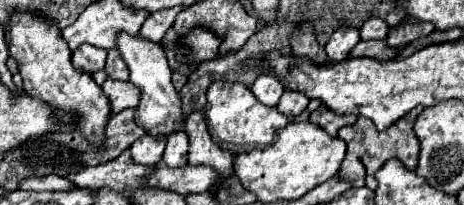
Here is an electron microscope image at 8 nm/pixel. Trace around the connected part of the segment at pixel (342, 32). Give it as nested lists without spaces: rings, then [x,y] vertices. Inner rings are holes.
[[[342,27],[336,29],[330,37],[330,41],[326,43],[326,55],[330,61],[342,61],[348,57],[348,53],[352,51],[352,47],[360,41],[360,31],[352,29],[352,27]]]

